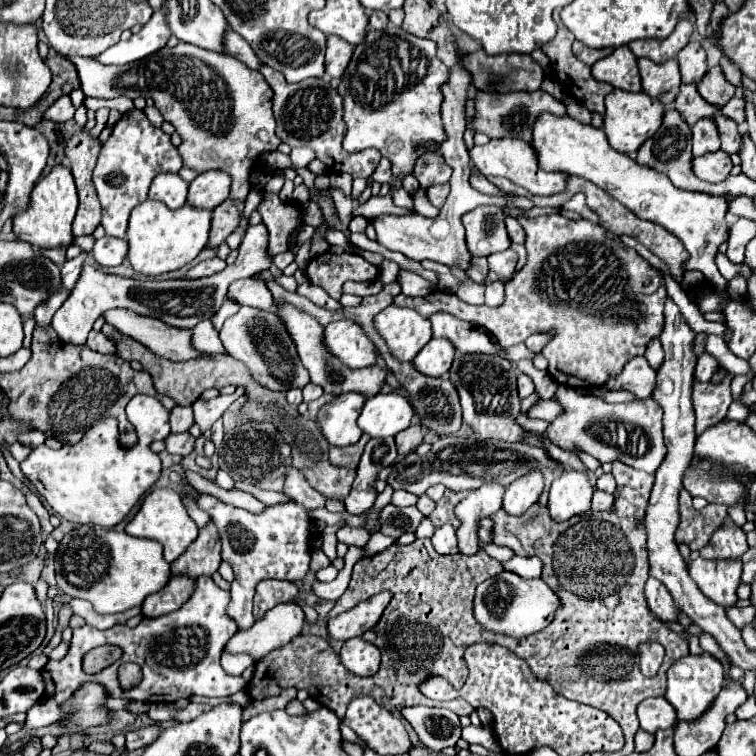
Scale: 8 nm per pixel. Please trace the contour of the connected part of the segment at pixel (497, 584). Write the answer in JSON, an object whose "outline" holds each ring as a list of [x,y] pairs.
{"outline":[[[502,572],[496,576],[496,580],[492,580],[492,584],[488,582],[488,590],[482,590],[482,598],[488,600],[488,604],[510,602],[508,608],[474,608],[474,614],[476,614],[476,620],[486,630],[494,630],[494,632],[500,632],[500,634],[512,636],[512,638],[526,638],[538,630],[546,628],[558,608],[558,598],[544,580],[540,580],[540,578],[526,580],[512,572]]]}

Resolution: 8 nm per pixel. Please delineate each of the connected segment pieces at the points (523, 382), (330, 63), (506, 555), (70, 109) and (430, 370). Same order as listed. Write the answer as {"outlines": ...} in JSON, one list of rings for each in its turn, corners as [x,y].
{"outlines":[[[[520,374],[520,376],[518,376],[518,394],[520,394],[520,398],[524,400],[524,398],[528,398],[532,392],[534,392],[534,382],[532,382],[526,374]]],[[[328,36],[328,48],[326,48],[326,74],[332,78],[340,78],[352,58],[354,46],[344,42],[342,38]]],[[[480,542],[480,548],[484,550],[484,552],[488,552],[492,558],[496,558],[496,560],[500,560],[500,562],[504,562],[504,560],[510,560],[514,554],[510,552],[510,550],[504,550],[504,548],[496,548],[494,544],[484,544],[484,542]]],[[[60,96],[44,114],[44,118],[52,120],[52,122],[66,122],[74,118],[74,104],[70,100],[70,96]]],[[[432,338],[414,358],[414,364],[418,366],[418,370],[422,370],[422,374],[444,376],[452,366],[454,354],[456,348],[446,338]]]]}

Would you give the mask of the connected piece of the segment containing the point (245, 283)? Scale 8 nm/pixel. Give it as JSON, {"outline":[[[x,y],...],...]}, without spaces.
{"outline":[[[236,280],[228,288],[228,298],[240,306],[252,306],[258,310],[270,310],[274,306],[274,298],[262,280]]]}

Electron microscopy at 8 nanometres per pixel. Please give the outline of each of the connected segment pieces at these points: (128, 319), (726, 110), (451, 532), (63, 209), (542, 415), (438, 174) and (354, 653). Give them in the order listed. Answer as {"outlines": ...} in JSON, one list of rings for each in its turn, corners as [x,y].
{"outlines":[[[[108,310],[104,318],[122,334],[168,360],[190,360],[204,356],[204,352],[198,352],[192,346],[192,330],[178,330],[158,318],[142,318],[130,310]]],[[[742,96],[730,98],[730,100],[720,108],[720,112],[722,112],[724,116],[736,120],[738,124],[742,124],[742,122],[744,122],[744,98],[742,98]]],[[[444,524],[440,526],[434,536],[432,536],[432,544],[436,548],[436,552],[440,554],[454,554],[458,552],[458,540],[456,540],[456,528],[452,524]]],[[[54,166],[48,176],[44,176],[30,194],[30,204],[24,212],[14,216],[14,234],[18,240],[24,240],[38,248],[58,248],[72,244],[72,220],[78,209],[78,194],[70,168]]],[[[544,400],[544,402],[536,404],[534,408],[530,408],[530,410],[526,412],[526,416],[528,416],[528,418],[538,418],[538,420],[552,422],[552,420],[554,420],[554,418],[556,418],[560,412],[562,412],[560,404],[552,402],[552,400]]],[[[428,152],[420,156],[412,172],[412,176],[418,178],[420,182],[420,188],[430,188],[434,184],[446,184],[450,180],[450,174],[452,174],[452,168],[446,164],[440,152],[434,152],[434,154]]],[[[352,638],[344,642],[340,660],[356,676],[374,676],[380,668],[380,650],[362,638]]]]}

